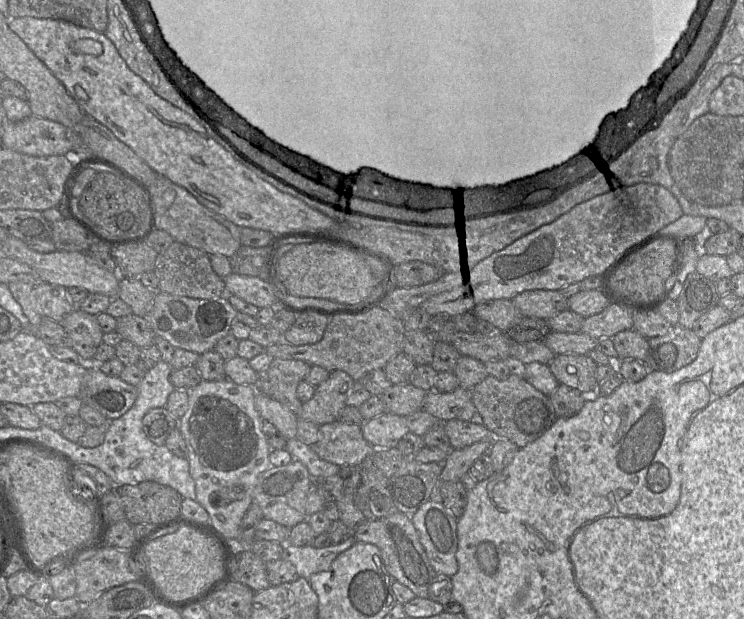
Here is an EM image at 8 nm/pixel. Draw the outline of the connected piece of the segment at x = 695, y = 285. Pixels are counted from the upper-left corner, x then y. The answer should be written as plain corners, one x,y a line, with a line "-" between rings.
693,272
684,281
677,299
679,308
678,326
692,329
694,323
719,303
716,282

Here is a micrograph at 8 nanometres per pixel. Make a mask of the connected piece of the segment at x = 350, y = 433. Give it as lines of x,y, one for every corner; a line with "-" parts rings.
339,420
319,426
319,438
311,447
321,459
338,466
358,466
370,458
374,451
371,444
364,438
361,425

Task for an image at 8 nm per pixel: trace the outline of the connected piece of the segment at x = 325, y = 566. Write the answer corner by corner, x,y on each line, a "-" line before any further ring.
350,537
340,544
332,544
324,548
312,545
294,546
290,543
282,544
282,559
291,562
299,577
308,579
312,574
329,570
334,559
355,543

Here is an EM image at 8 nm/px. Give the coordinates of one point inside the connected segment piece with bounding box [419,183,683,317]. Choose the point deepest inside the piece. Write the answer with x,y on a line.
590,240

